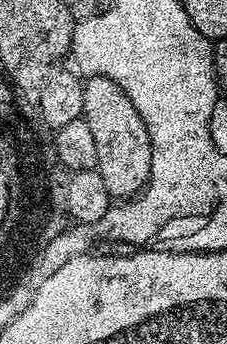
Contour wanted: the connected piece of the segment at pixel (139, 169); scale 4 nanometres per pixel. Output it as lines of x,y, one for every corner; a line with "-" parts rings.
101,75
86,78
83,83
83,118
91,128
97,165
95,170
103,177
103,185
107,185
107,193
117,201
132,199
134,195
145,190
145,182
151,173
151,149
147,125
143,125
143,117
139,117
139,109
131,105
127,93
115,85
113,79
105,79

